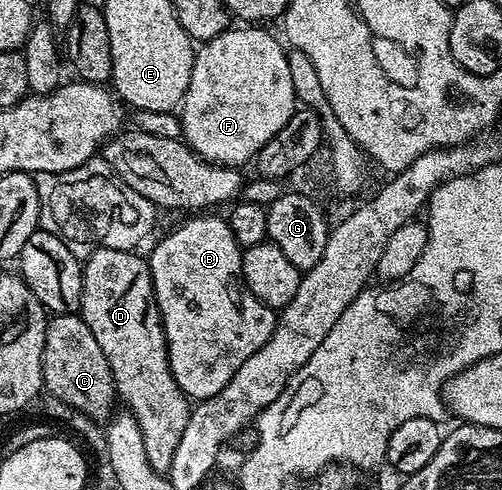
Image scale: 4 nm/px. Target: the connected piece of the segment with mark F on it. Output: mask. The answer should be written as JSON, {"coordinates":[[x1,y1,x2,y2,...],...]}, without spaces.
{"coordinates":[[237,25,232,29,227,29,223,33,219,33,213,39,204,40,196,48,193,56,193,68,191,69,191,81,189,88,185,94,185,98,179,108,179,116,181,121,181,134,184,142,188,144,190,150,194,151,198,157,205,159,206,162,212,164,221,164,225,167,240,168,241,163,256,160,258,153,263,149,263,145,267,145,267,141,271,141,279,133,279,129,283,129,283,125,287,125,287,121,291,121,294,111,298,110,299,102,296,97,295,88,291,85,290,66,286,55,286,48,283,46,282,40,272,35,271,32,265,31,261,25]]}

